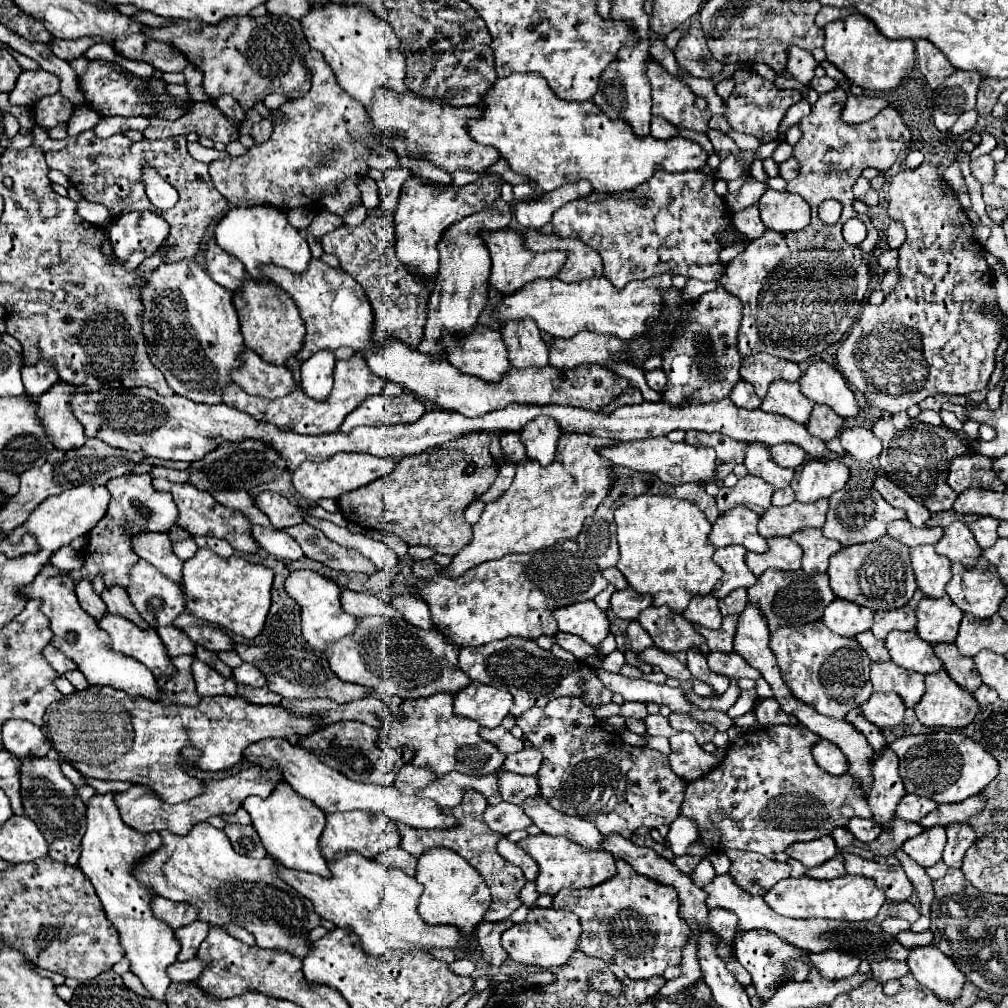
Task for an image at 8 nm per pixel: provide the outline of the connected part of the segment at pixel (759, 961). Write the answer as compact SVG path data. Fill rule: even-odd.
M744 931L744 933L738 933L736 939L734 939L734 953L736 953L736 959L742 963L742 967L750 973L752 985L756 987L756 993L758 993L764 1001L770 999L784 983L788 983L788 981L792 979L790 969L786 967L788 961L800 959L800 961L810 963L808 951L794 949L794 947L790 947L788 943L784 943L780 937L770 935L770 933L766 933L766 931L762 931L762 933L760 933L760 931Z

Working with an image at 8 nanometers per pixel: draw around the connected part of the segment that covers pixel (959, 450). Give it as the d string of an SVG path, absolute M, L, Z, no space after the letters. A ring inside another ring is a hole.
M898 413L890 421L876 421L872 431L882 441L882 453L878 457L880 467L890 479L894 479L894 483L898 483L898 487L902 487L912 499L918 499L918 503L922 503L932 513L952 509L954 497L958 493L946 483L950 459L970 451L960 439L956 439L948 429L920 425L906 413Z

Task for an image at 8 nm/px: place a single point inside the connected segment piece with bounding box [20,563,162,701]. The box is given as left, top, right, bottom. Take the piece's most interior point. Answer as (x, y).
(75, 634)

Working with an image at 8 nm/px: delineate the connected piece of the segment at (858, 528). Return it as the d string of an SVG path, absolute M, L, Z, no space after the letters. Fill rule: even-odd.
M854 469L848 479L848 485L830 497L830 511L828 511L826 523L822 527L822 533L828 539L840 541L842 547L866 543L866 541L876 541L886 535L886 525L890 521L906 519L906 513L902 509L894 509L892 505L888 505L882 499L882 495L878 491L874 491L872 477L874 477L874 471Z

